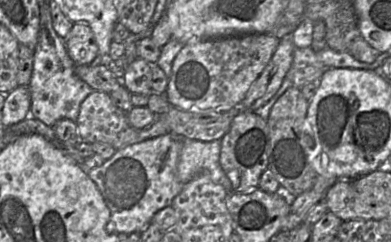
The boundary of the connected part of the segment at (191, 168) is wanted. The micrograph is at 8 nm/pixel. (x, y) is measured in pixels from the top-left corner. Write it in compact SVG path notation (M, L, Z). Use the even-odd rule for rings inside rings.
M189 138L183 139L177 164L179 180L186 184L198 174L207 174L222 185L227 193L235 192L220 164L221 140L203 142Z

